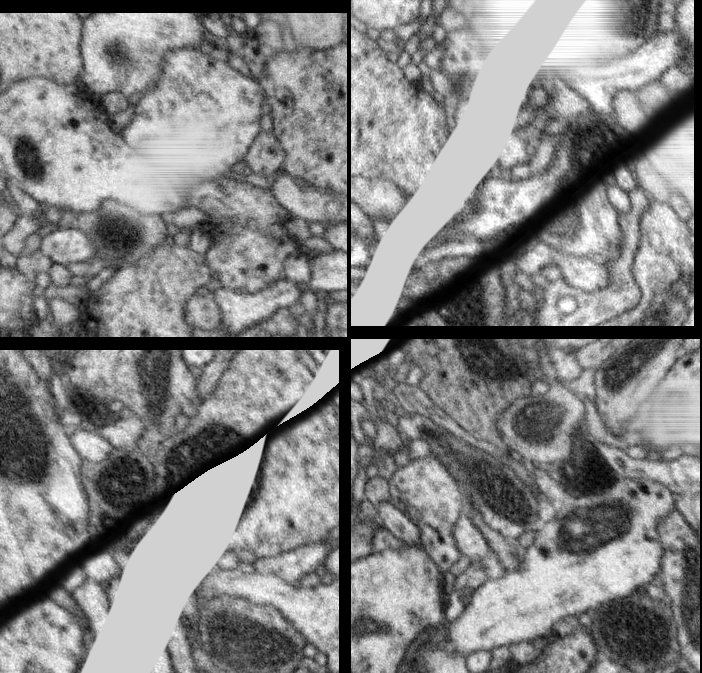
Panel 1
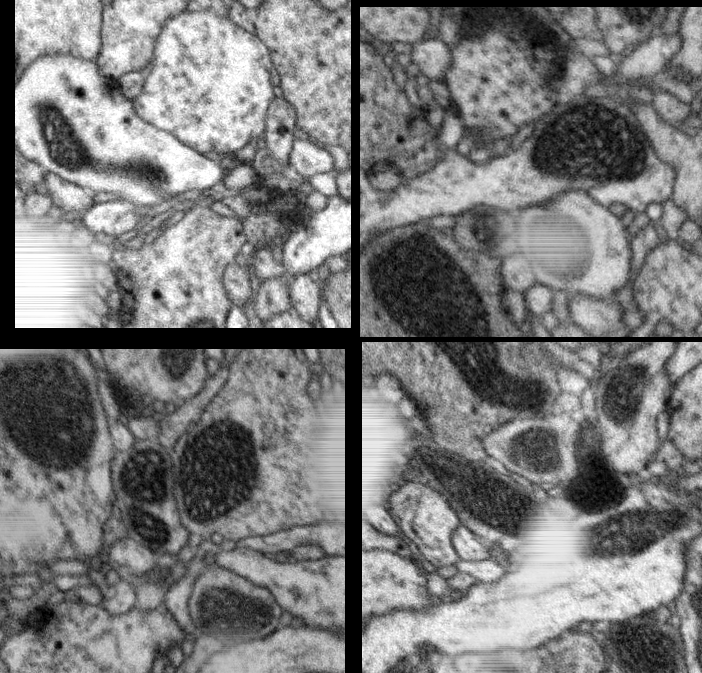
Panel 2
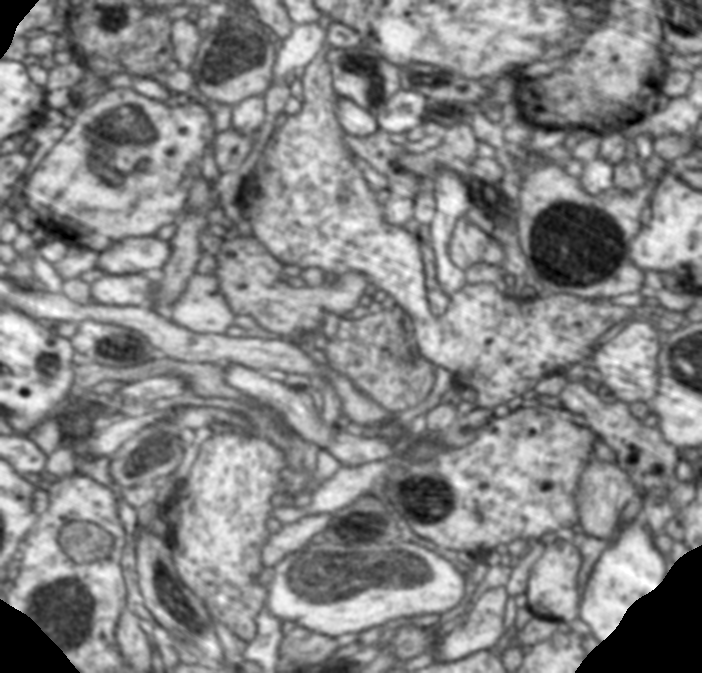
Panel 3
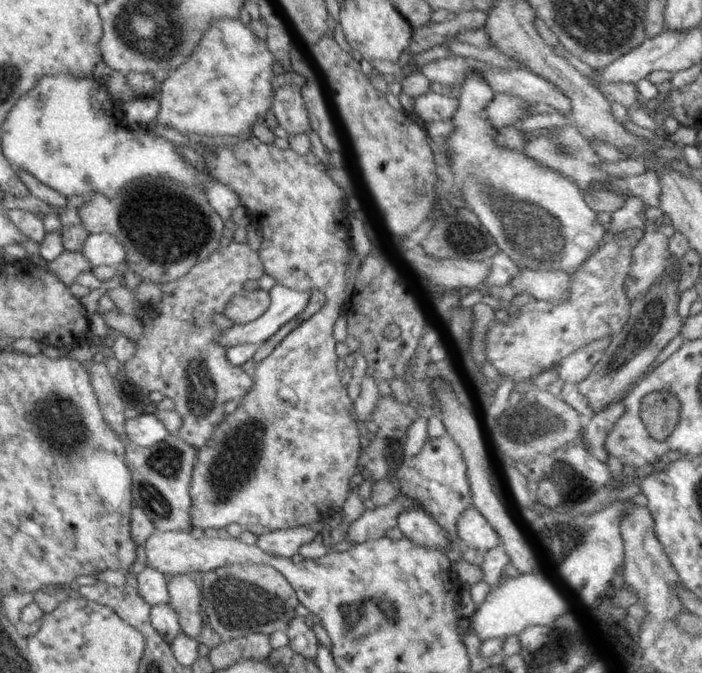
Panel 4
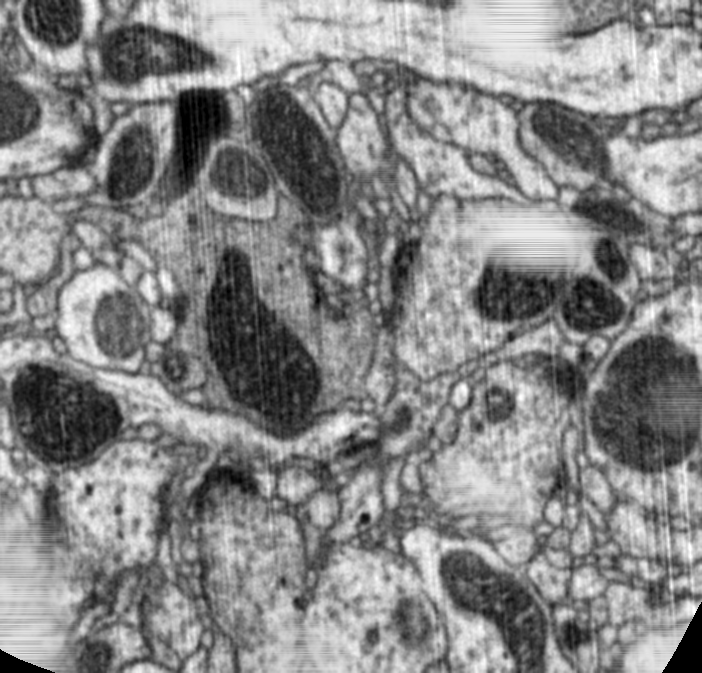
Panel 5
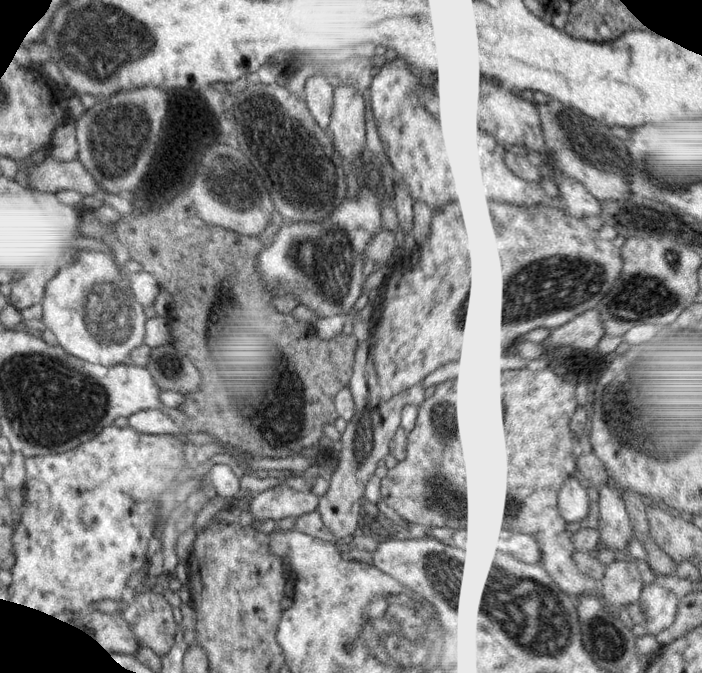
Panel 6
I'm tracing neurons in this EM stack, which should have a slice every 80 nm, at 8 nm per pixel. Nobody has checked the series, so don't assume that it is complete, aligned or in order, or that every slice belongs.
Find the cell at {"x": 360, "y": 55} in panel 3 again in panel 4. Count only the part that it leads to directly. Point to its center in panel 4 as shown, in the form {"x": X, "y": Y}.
{"x": 161, "y": 475}

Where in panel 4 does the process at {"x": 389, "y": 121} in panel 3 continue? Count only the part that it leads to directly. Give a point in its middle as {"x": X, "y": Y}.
{"x": 147, "y": 430}

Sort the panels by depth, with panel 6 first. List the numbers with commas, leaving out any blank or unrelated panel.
6, 5, 2, 1, 4, 3

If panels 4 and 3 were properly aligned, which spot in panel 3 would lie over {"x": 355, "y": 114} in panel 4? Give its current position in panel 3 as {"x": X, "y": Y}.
{"x": 515, "y": 507}

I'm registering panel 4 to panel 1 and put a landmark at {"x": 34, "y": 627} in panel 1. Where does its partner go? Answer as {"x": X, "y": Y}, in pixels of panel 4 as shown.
{"x": 109, "y": 647}

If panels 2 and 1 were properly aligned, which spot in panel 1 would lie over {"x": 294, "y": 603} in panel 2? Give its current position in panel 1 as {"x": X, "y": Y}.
{"x": 322, "y": 631}

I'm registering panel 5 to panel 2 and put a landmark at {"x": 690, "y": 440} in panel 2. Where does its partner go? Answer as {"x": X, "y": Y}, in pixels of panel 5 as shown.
{"x": 87, "y": 111}

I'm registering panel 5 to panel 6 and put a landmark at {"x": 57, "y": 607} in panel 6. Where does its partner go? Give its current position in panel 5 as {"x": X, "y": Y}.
{"x": 81, "y": 624}

